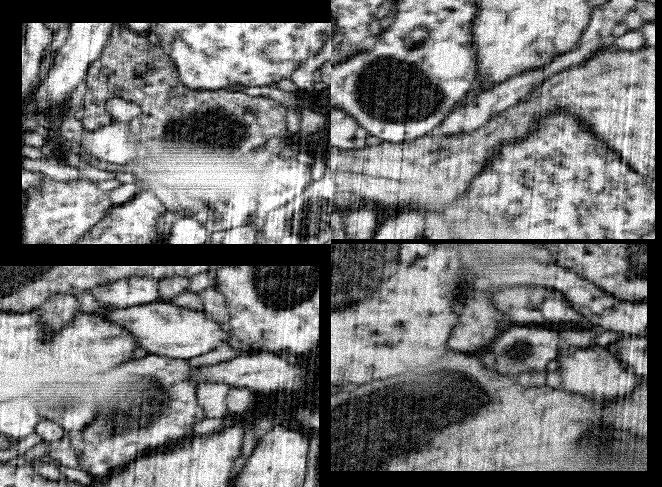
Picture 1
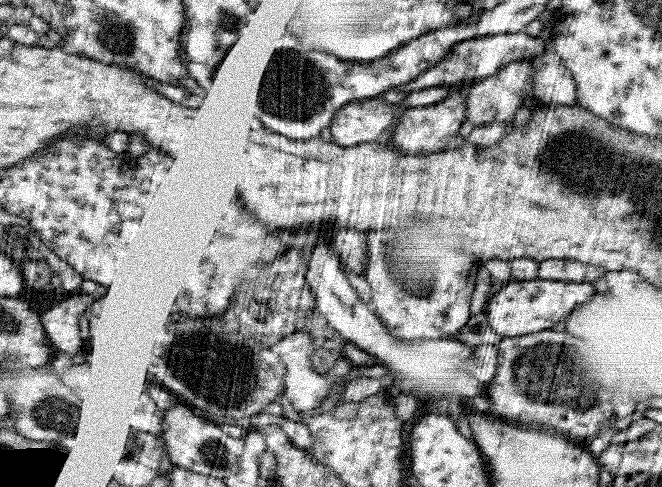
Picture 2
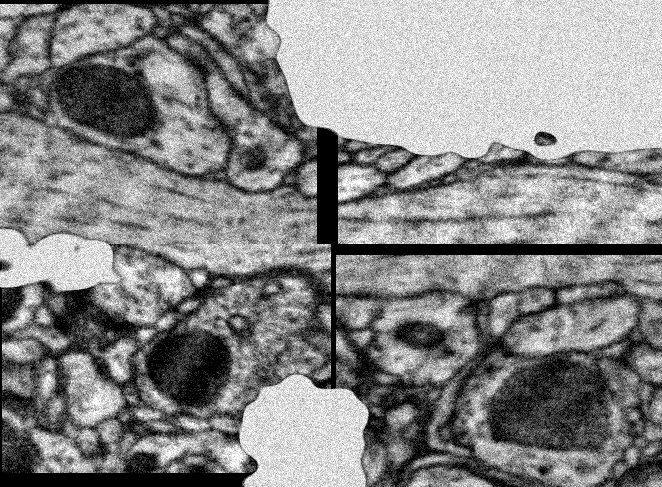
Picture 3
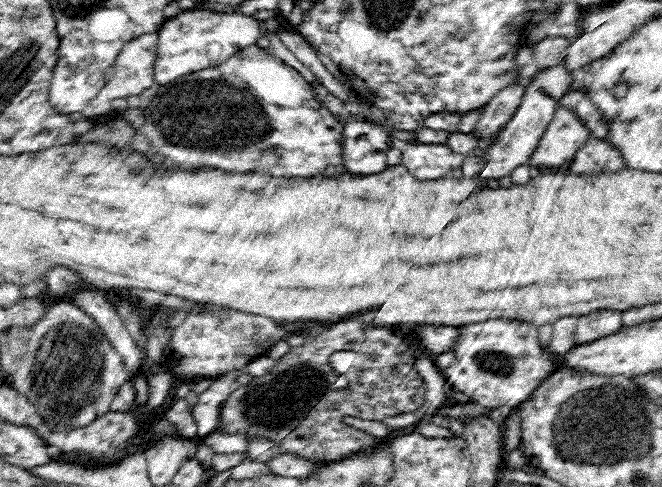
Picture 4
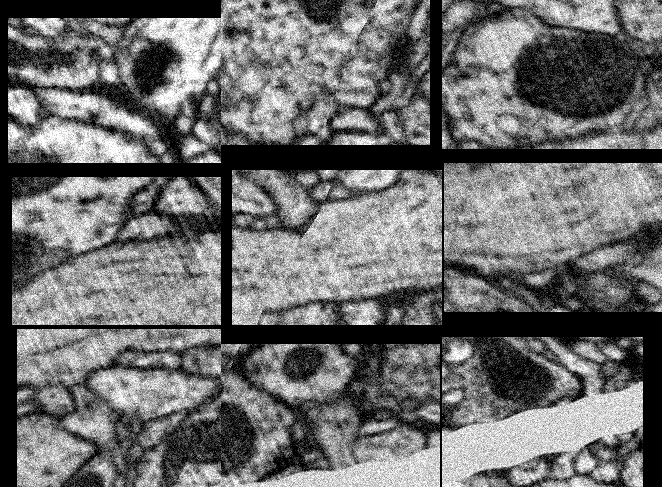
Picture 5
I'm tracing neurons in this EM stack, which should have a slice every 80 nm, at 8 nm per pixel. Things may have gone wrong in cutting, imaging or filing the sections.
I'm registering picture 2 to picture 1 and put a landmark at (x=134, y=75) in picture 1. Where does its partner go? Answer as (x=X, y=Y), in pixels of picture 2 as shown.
(x=275, y=310)

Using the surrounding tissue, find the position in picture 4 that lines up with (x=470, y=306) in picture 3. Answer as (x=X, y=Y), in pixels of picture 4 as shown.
(x=533, y=331)

